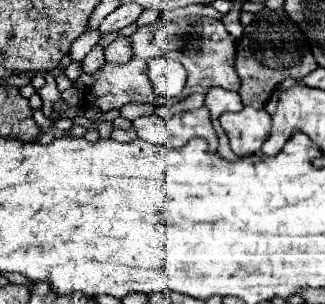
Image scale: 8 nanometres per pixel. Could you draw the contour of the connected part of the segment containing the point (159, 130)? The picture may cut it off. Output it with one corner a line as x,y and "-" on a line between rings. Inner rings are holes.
149,115
149,117
137,117
133,121
133,127
139,135
139,139
153,143
153,145
171,145
171,136
167,131
166,122
157,115

